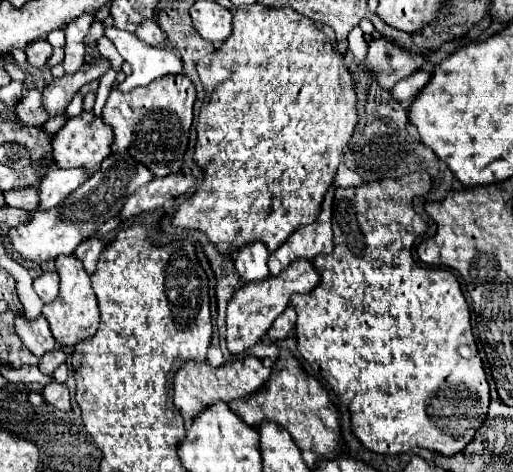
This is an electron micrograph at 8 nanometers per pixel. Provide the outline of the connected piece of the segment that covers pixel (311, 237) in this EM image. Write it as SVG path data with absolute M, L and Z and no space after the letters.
M331 187L323 199L323 209L315 223L297 229L275 253L269 255L269 275L277 277L295 259L313 259L319 253L333 251L333 231L331 231L331 205L335 187Z

